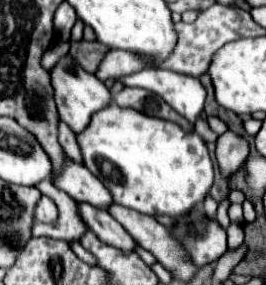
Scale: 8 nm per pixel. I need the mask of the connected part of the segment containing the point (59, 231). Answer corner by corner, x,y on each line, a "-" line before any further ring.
58,191
58,203
60,203
60,217
54,225
38,225
34,227
34,237
52,237
62,241
80,241
86,233
86,225
76,215
76,201
68,197
68,193

